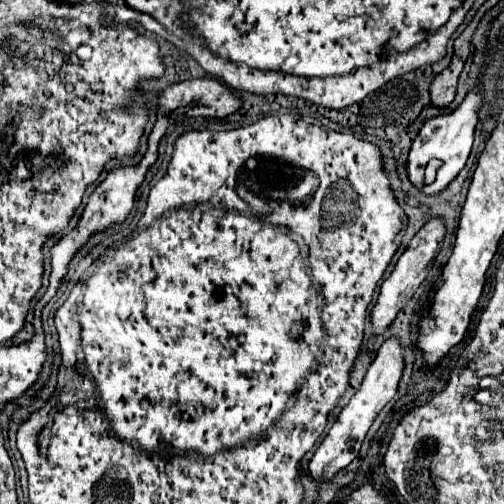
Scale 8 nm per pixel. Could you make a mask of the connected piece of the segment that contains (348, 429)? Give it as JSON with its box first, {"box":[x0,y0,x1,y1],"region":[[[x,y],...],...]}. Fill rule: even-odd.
{"box":[307,338,403,482],"region":[[[391,338],[391,340],[383,342],[383,346],[375,354],[375,358],[373,358],[367,374],[365,374],[359,390],[349,400],[349,404],[341,410],[341,414],[337,416],[337,420],[331,426],[329,434],[323,438],[323,442],[315,450],[313,458],[307,462],[307,474],[309,474],[309,478],[313,478],[317,482],[331,480],[339,470],[347,468],[357,458],[361,442],[363,442],[367,430],[371,428],[375,416],[395,396],[397,384],[401,380],[401,372],[403,372],[403,348],[401,348],[401,344],[399,344],[397,338]]]}

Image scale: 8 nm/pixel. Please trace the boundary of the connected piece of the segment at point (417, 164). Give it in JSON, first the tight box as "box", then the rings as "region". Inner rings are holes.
{"box":[407,90,481,196],"region":[[[471,90],[467,94],[467,98],[463,100],[463,104],[453,112],[453,114],[443,114],[443,116],[437,116],[437,118],[431,118],[425,122],[425,126],[421,128],[419,136],[413,140],[413,146],[409,150],[409,158],[407,158],[407,176],[411,182],[419,184],[423,180],[423,172],[425,172],[425,166],[431,162],[431,160],[441,160],[441,166],[437,168],[437,176],[435,176],[435,182],[431,186],[425,186],[421,188],[423,194],[427,196],[435,196],[439,194],[441,190],[445,190],[451,180],[463,170],[465,162],[467,162],[467,156],[471,152],[471,144],[473,144],[473,130],[475,130],[475,124],[477,124],[477,112],[479,112],[479,104],[481,104],[481,94],[479,90]]]}

